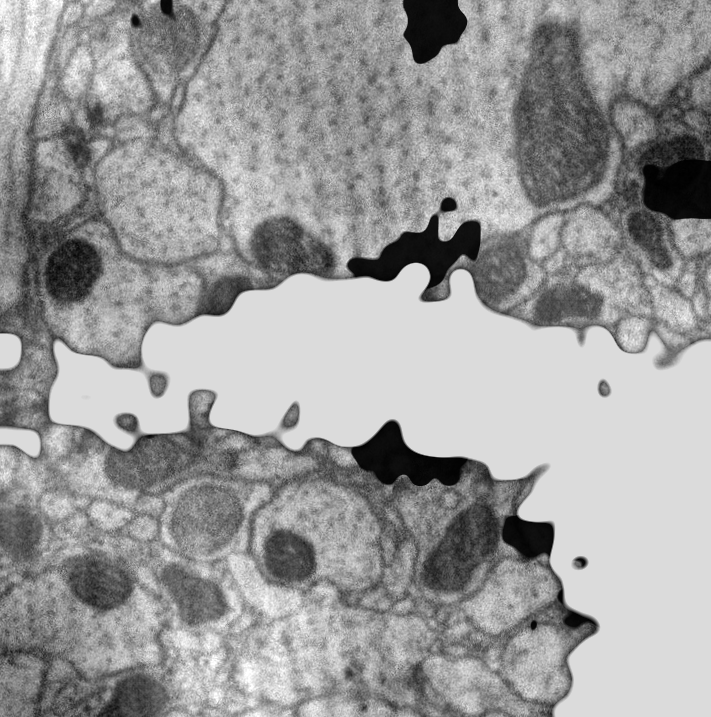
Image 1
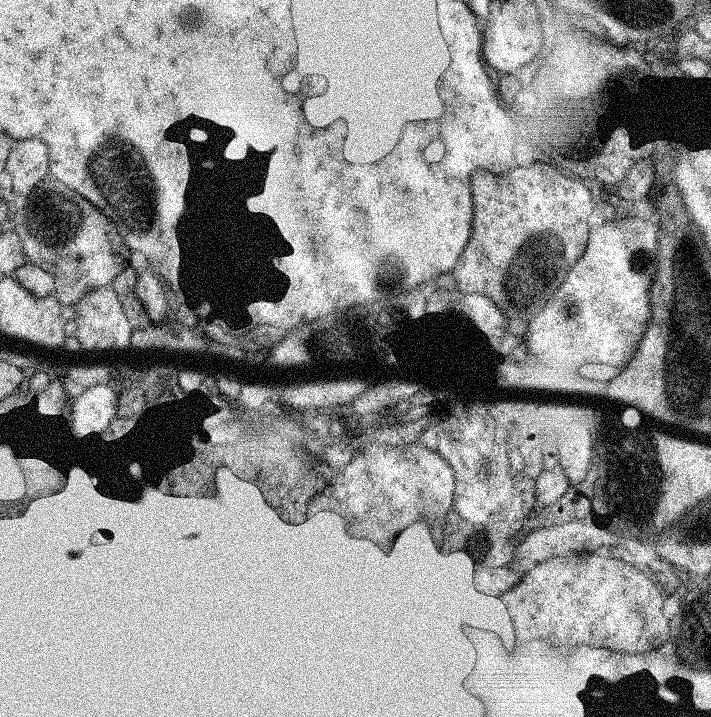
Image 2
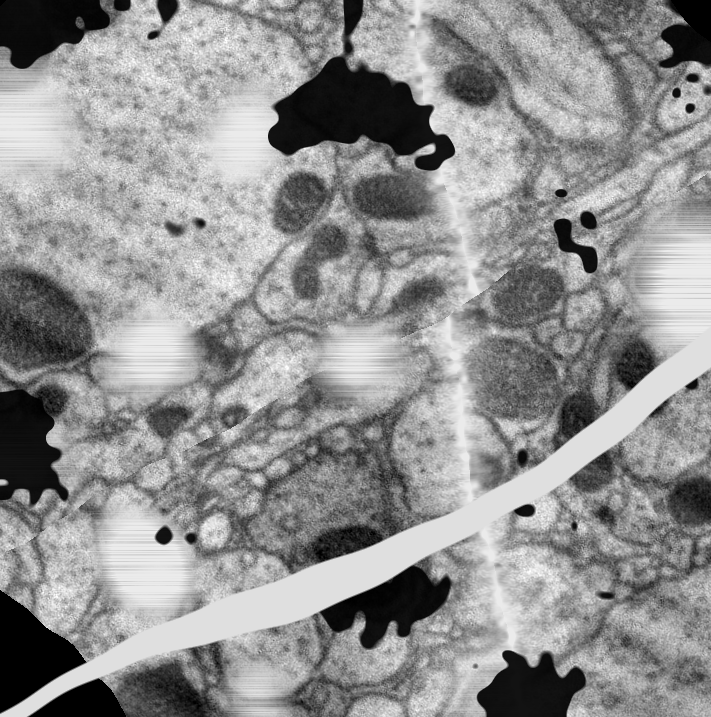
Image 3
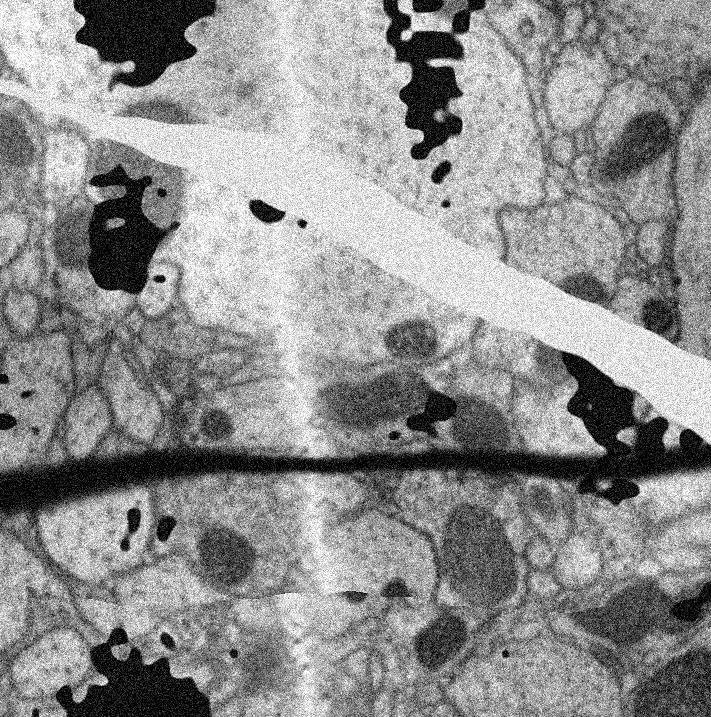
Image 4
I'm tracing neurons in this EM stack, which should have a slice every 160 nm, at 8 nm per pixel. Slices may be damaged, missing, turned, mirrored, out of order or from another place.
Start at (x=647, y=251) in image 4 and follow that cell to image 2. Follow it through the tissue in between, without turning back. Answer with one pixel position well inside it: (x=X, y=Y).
(x=639, y=176)

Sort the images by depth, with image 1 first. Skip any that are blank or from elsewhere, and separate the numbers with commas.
1, 3, 4, 2

